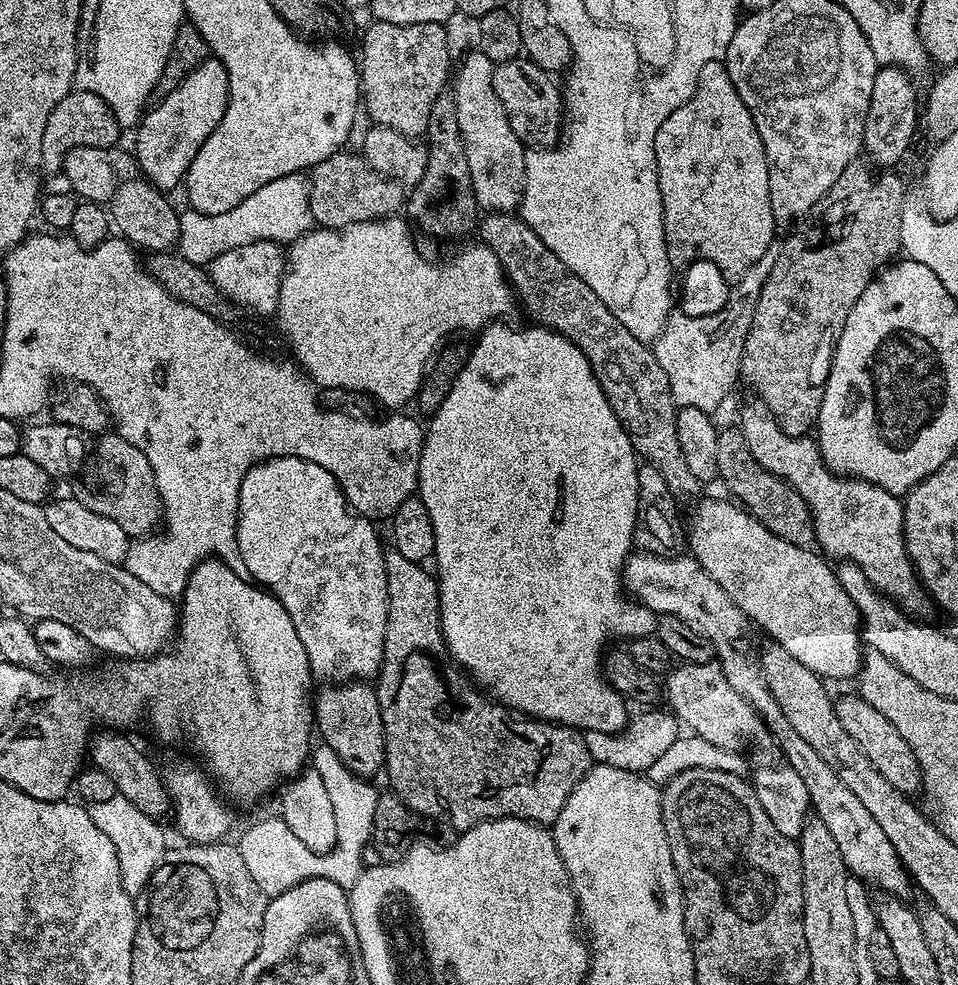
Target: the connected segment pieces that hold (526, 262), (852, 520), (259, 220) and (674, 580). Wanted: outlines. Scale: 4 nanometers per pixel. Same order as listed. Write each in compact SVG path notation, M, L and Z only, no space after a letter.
M494 212L479 221L479 239L488 245L504 268L515 299L524 303L524 308L533 316L537 325L562 334L590 362L618 422L626 430L632 448L641 461L647 462L666 478L666 486L670 486L673 496L683 498L692 496L702 481L694 478L694 473L686 466L686 457L682 455L682 446L678 446L678 426L676 413L678 405L674 402L670 390L670 378L666 378L666 370L658 366L655 351L645 341L634 338L614 314L578 278L565 264L526 226L519 215L507 212Z
M751 403L741 410L738 420L746 446L766 472L782 478L802 494L802 502L806 502L812 515L819 551L833 561L858 566L858 570L866 574L868 583L892 603L913 617L927 617L924 615L930 609L930 597L924 591L904 545L903 499L882 490L877 484L830 471L811 435L786 434L763 404Z
M299 172L286 174L286 178L274 178L274 182L266 182L259 190L254 190L250 198L238 202L234 210L226 210L226 214L202 214L191 210L180 212L180 242L178 251L186 258L186 262L194 262L201 266L211 265L218 254L226 254L226 250L234 250L237 246L250 246L250 242L266 242L272 240L281 246L287 246L299 236L311 232L314 221L310 212L310 190L308 181Z
M633 551L629 555L628 563L624 566L622 583L625 593L629 597L636 599L640 604L645 604L649 610L660 616L682 618L688 626L693 627L698 634L702 634L702 638L706 638L712 643L715 659L718 661L720 669L726 674L730 686L734 686L734 690L738 690L738 694L742 694L742 698L746 698L746 702L750 702L750 706L764 721L764 726L768 729L771 737L774 740L776 738L780 743L786 764L797 771L799 777L805 782L811 809L814 811L815 817L826 826L831 837L834 838L834 842L838 843L843 864L847 866L849 873L867 885L876 884L884 890L883 893L904 894L908 884L910 888L910 878L897 855L897 851L894 850L894 846L883 833L882 826L879 826L878 822L871 817L870 810L866 809L862 802L858 802L856 795L847 788L846 782L842 782L842 778L838 778L838 774L834 774L834 766L830 766L830 762L824 761L815 750L810 750L810 745L803 738L798 738L798 730L794 730L794 726L790 726L790 722L786 722L786 714L782 714L782 706L778 706L778 702L774 702L774 696L770 694L764 681L764 675L760 672L757 649L751 648L747 638L744 637L744 631L750 628L749 621L746 619L744 611L732 601L730 594L726 594L726 590L722 590L722 586L718 586L718 582L714 582L714 578L710 578L710 574L706 574L706 570L702 570L700 563L691 554L655 556L649 552Z

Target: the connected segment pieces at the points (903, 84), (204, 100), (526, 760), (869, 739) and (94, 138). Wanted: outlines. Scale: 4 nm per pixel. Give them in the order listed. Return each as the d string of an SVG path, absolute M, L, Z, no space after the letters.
M884 66L874 78L874 90L870 94L870 106L866 110L866 122L862 130L863 155L876 166L896 166L912 144L912 123L918 120L918 104L912 93L909 73L903 68Z
M209 58L194 70L194 74L190 74L190 78L170 90L162 102L152 104L134 128L134 159L143 179L161 190L179 189L184 183L184 175L190 170L190 162L194 162L198 150L202 150L202 142L206 142L206 138L214 134L214 126L222 122L229 94L226 66L222 66L220 60Z
M395 550L385 551L384 561L386 562L386 578L388 579L388 625L386 626L386 642L384 643L384 662L380 666L378 679L375 681L374 687L376 689L376 697L378 698L378 706L382 710L382 726L384 727L384 768L386 769L386 776L388 772L388 784L392 787L389 789L391 789L395 796L399 798L406 807L417 812L419 816L426 816L428 819L437 822L447 822L451 828L457 830L467 830L473 828L476 824L481 824L484 820L497 820L503 816L513 816L519 820L529 820L531 824L543 824L545 826L555 825L558 814L562 814L562 806L566 806L566 798L570 798L574 786L578 786L578 782L594 764L590 750L586 750L586 742L584 741L583 735L581 735L577 729L567 728L564 724L549 724L547 722L534 720L531 716L524 715L523 712L507 708L504 704L489 698L483 691L478 690L477 685L461 671L456 661L448 655L448 648L444 644L444 635L440 629L440 585L437 577L433 575L431 571L428 573L426 570L427 567L410 562L410 558L402 558L402 554L398 554Z
M859 694L840 697L837 695L834 703L838 722L842 722L846 734L850 734L850 738L854 738L854 742L860 744L862 754L866 754L866 758L870 758L870 766L874 766L874 770L878 770L878 774L882 774L882 778L886 778L886 782L890 782L890 786L894 786L899 792L919 793L922 781L920 767L914 758L914 750L910 750L910 746L906 746L906 738L902 738L902 734L898 734L898 730L894 730L891 722L878 710L874 710L874 706L870 706L870 702L866 702Z
M73 90L50 110L50 118L46 118L46 130L42 134L42 162L41 169L48 174L56 174L63 169L64 159L70 150L78 146L98 146L111 148L119 145L122 129L114 118L110 106L98 98L98 94L90 94Z

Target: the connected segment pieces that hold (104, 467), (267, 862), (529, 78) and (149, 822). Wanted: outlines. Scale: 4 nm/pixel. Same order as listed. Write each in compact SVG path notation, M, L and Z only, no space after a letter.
M119 434L108 435L101 435L97 439L101 440L97 442L93 452L91 449L86 464L89 486L104 499L95 501L95 510L106 518L114 518L114 522L118 522L118 526L126 530L129 538L153 535L154 530L161 527L164 504L160 501L150 458L146 458L146 454L138 450L138 446L126 442L126 438Z
M327 746L317 747L310 756L311 771L322 774L322 783L330 793L330 803L334 806L334 819L337 826L337 842L328 853L312 853L290 832L281 818L260 820L252 824L238 839L242 862L250 870L250 878L258 882L264 895L271 898L298 886L310 878L326 878L338 882L345 890L358 882L360 873L365 867L364 847L369 847L372 839L374 806L378 795L377 789L371 788L369 781L355 776L347 766Z
M517 58L496 65L494 70L494 94L506 110L510 130L528 148L551 148L561 139L562 121L565 119L561 89L549 73L543 72L532 60Z
M119 794L109 801L98 802L91 805L94 826L114 842L114 850L120 859L120 873L124 889L128 891L133 898L139 897L144 888L150 882L154 870L164 859L166 845L164 845L164 832L159 828L157 821L153 817L142 814L134 802L129 802Z

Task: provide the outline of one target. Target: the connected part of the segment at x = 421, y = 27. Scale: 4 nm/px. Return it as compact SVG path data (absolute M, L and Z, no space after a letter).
M376 20L364 32L364 41L360 44L360 52L358 51L358 67L360 70L360 87L362 89L362 108L372 119L373 125L381 124L387 128L398 130L402 134L413 138L420 138L428 131L428 123L430 122L430 110L434 106L434 102L445 91L444 83L449 83L450 68L448 72L448 31L449 29L442 24L395 24L394 22L382 22Z

